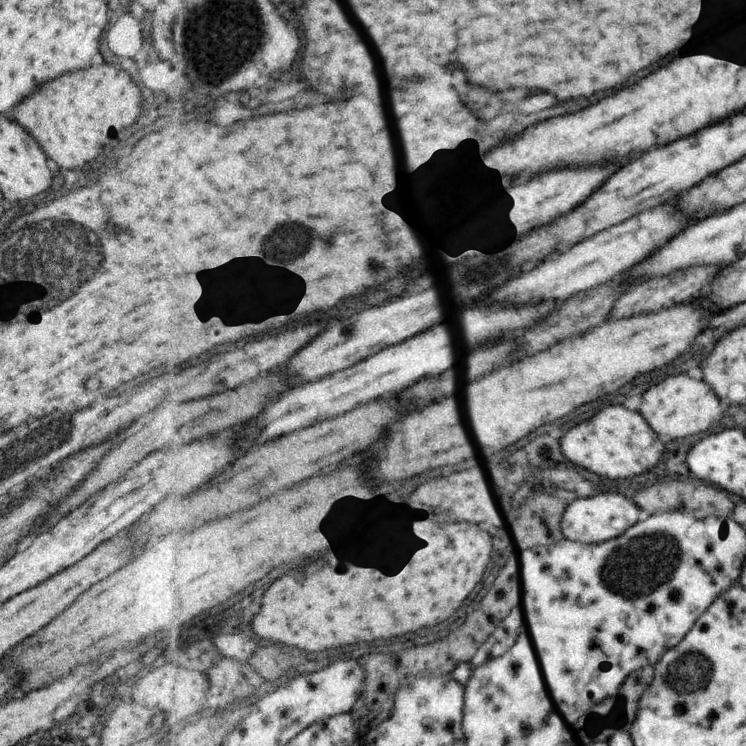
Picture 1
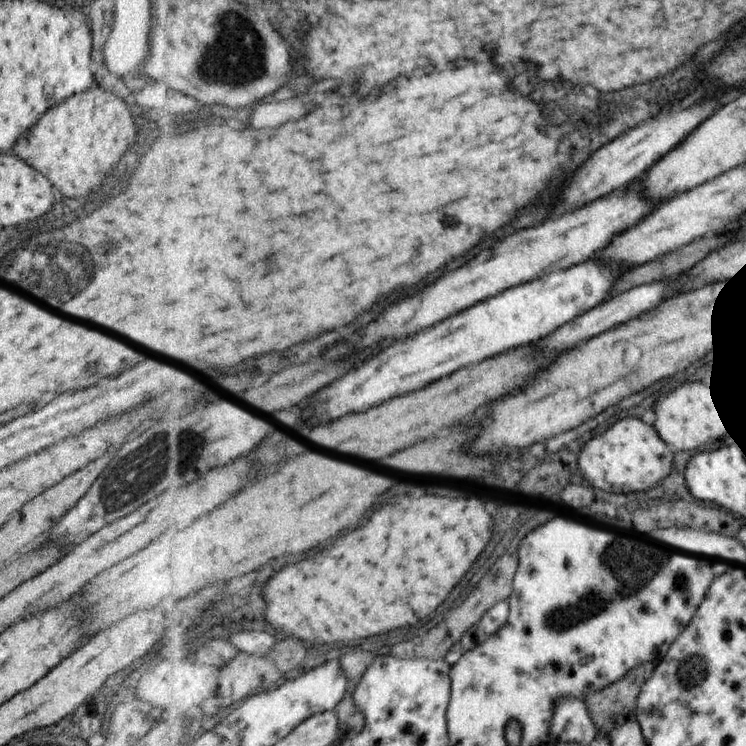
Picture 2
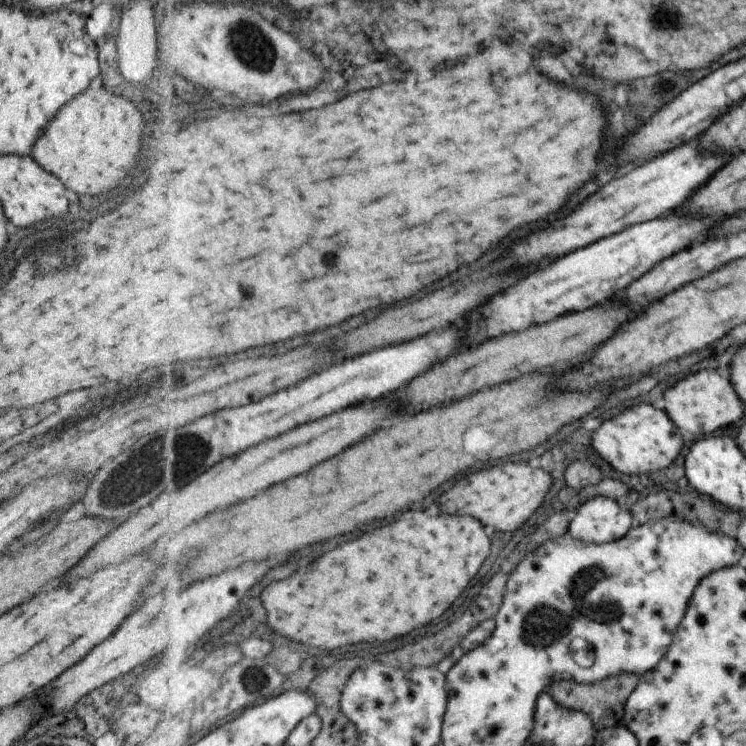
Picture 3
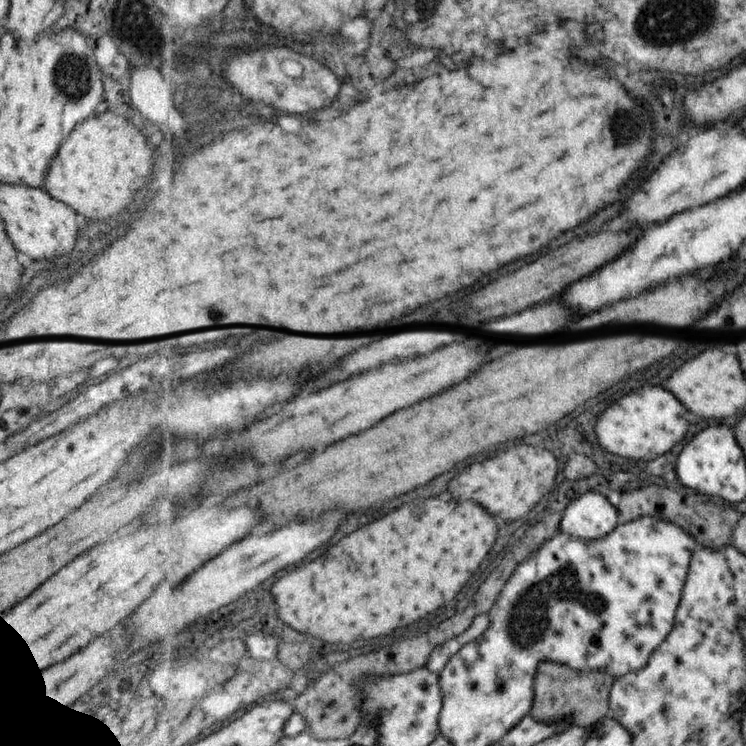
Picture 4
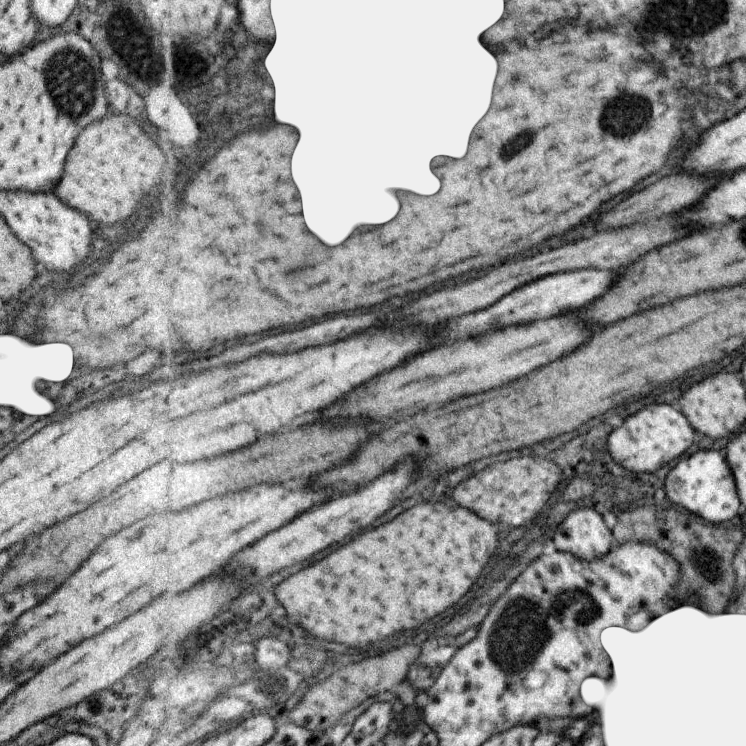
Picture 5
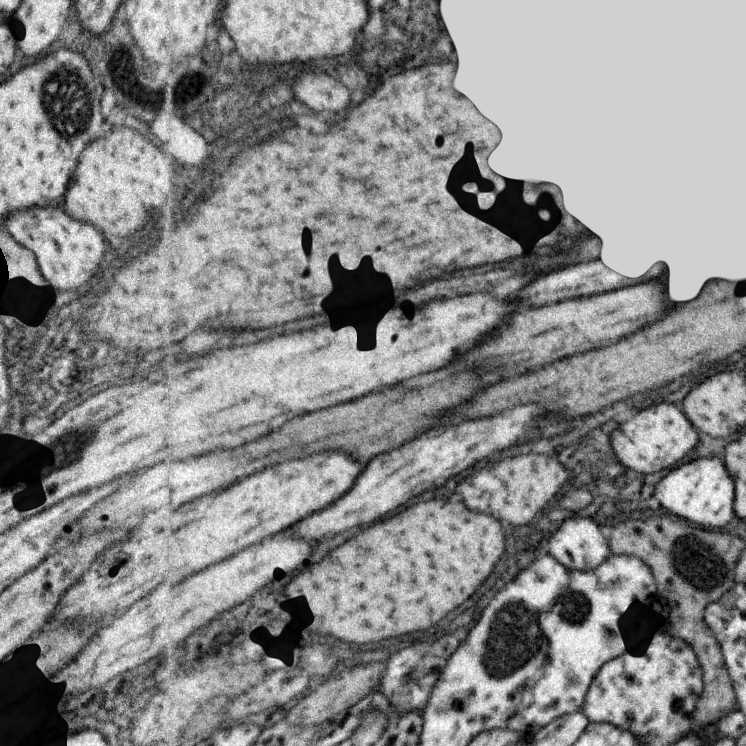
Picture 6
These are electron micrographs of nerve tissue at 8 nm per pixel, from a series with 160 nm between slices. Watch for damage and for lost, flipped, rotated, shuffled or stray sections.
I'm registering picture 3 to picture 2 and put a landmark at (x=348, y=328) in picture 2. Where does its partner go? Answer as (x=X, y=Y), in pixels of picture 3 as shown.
(x=352, y=317)

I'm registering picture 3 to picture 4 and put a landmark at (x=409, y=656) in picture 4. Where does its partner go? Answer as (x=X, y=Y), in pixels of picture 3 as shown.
(x=409, y=660)

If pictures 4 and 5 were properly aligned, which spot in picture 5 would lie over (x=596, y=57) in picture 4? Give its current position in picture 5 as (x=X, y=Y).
(x=596, y=54)

